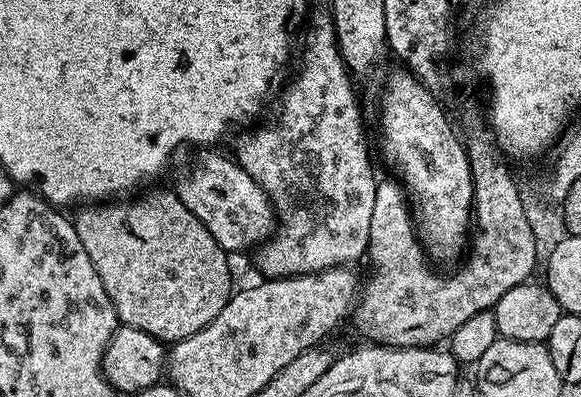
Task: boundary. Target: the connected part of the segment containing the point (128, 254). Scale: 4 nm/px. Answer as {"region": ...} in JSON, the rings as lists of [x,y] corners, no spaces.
{"region":[[[174,191],[146,192],[139,194],[144,196],[114,202],[88,203],[78,209],[73,223],[85,254],[89,254],[89,262],[93,262],[93,270],[101,278],[101,286],[105,286],[105,294],[109,294],[109,302],[113,302],[120,325],[145,330],[145,334],[153,334],[153,338],[164,342],[184,340],[209,326],[231,297],[231,264],[227,261],[230,259],[217,238],[201,226],[193,210]]]}

